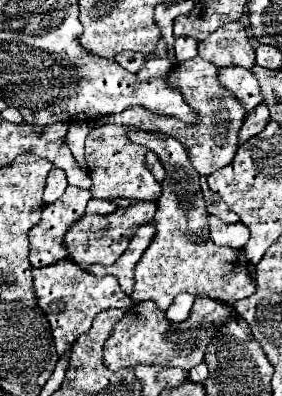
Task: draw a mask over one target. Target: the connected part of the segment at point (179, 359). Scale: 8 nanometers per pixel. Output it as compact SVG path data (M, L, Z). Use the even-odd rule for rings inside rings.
M199 296L195 300L193 312L183 324L169 324L165 312L161 312L153 302L133 304L125 312L125 316L113 326L111 336L105 342L103 364L107 368L113 368L113 372L121 368L135 368L139 364L155 364L165 368L179 366L183 370L191 370L193 366L203 362L205 348L209 340L213 340L213 332L217 332L221 322L229 320L229 316L231 316L231 308L227 304L209 300L205 296Z

